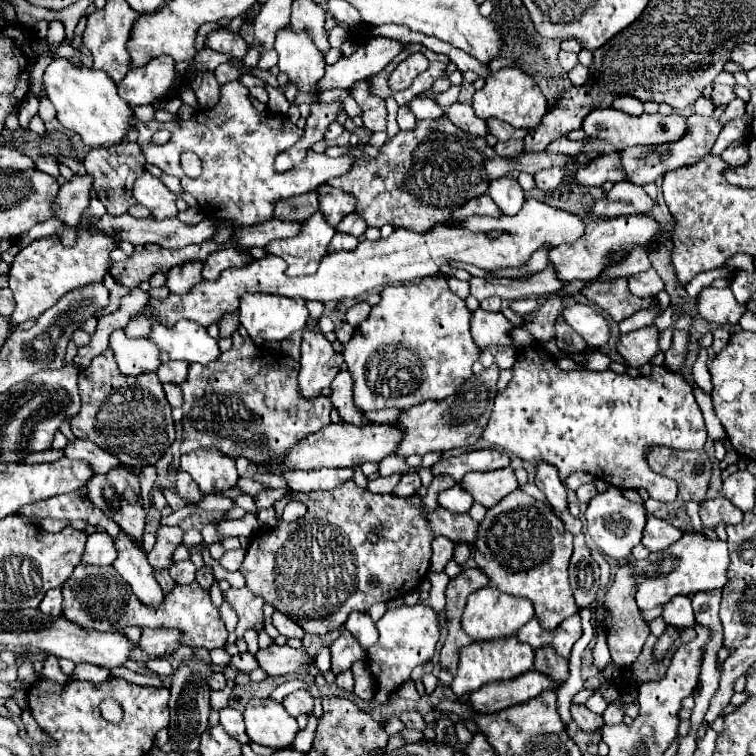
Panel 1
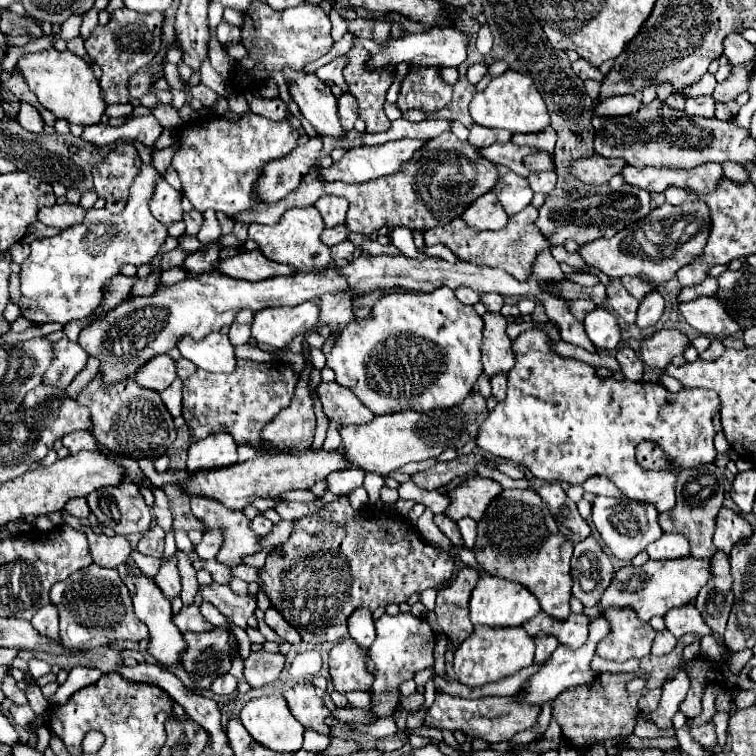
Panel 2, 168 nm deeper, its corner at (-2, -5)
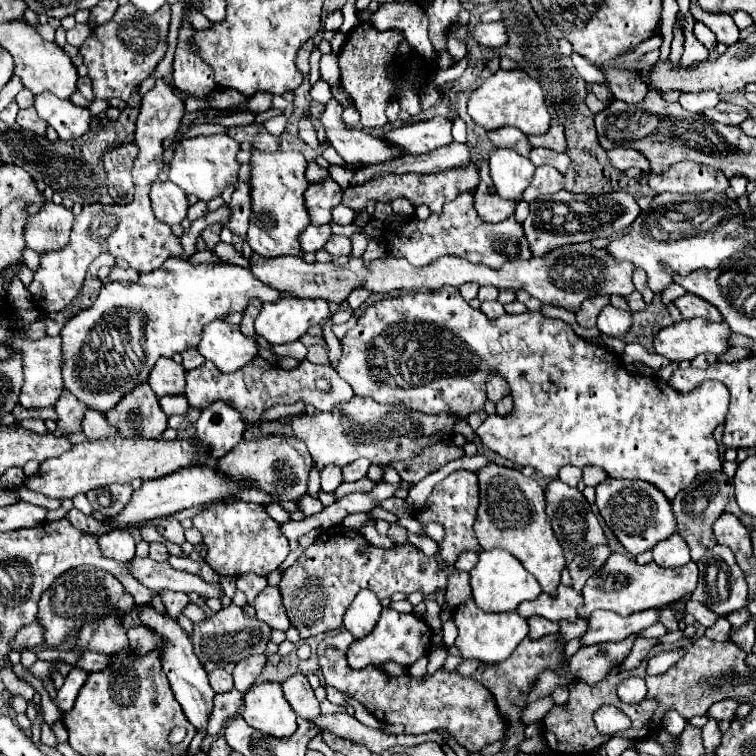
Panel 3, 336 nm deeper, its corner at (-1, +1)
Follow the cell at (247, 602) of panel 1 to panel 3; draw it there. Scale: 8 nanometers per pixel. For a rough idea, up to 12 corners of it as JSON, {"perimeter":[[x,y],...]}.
{"perimeter":[[134,558],[134,576],[150,590],[222,598],[222,586],[174,570],[168,562]]}

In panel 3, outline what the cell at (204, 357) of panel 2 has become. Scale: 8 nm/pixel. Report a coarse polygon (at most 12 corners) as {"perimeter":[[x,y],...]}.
{"perimeter":[[214,320],[198,350],[222,372],[236,372],[258,354],[254,338]]}

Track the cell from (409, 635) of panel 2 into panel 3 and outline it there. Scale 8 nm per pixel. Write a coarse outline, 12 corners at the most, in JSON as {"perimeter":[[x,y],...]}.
{"perimeter":[[384,608],[348,650],[352,668],[428,654],[428,624]]}

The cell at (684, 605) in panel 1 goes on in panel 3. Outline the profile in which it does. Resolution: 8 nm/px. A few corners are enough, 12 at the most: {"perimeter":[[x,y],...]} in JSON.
{"perimeter":[[688,600],[686,614],[702,626],[712,626],[718,616],[704,604]]}

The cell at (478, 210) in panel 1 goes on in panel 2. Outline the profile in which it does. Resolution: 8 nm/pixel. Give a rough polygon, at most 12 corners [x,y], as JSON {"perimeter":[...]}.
{"perimeter":[[487,192],[463,220],[475,230],[501,230],[509,216]]}

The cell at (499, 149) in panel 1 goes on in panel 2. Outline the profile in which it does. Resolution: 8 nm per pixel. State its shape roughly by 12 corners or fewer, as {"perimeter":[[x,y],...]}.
{"perimeter":[[535,152],[525,158],[531,172],[555,170],[551,154]]}

